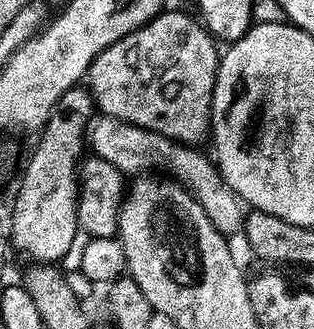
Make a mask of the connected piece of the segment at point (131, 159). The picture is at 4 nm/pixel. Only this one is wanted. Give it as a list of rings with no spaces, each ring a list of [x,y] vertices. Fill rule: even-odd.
[[[98,115],[91,120],[88,130],[88,149],[100,159],[108,159],[112,167],[116,167],[124,175],[142,175],[147,171],[157,171],[169,175],[192,194],[196,203],[204,209],[204,215],[223,235],[237,234],[244,220],[244,205],[238,194],[226,186],[226,180],[218,172],[218,166],[209,156],[201,153],[201,148],[183,145],[181,141],[173,141],[156,131],[148,131],[139,125],[120,121],[116,117]]]

